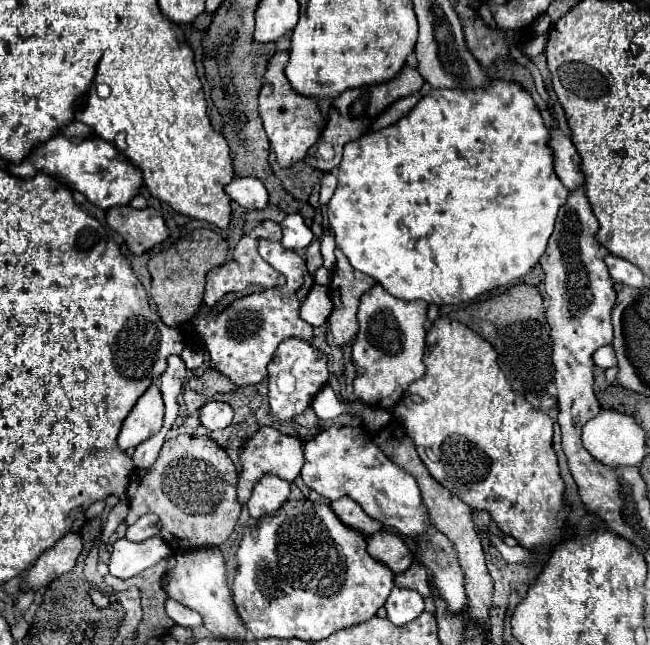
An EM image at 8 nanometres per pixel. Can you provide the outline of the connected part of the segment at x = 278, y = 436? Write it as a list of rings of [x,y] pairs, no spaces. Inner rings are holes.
[[[261,427],[253,437],[247,439],[245,447],[241,449],[241,465],[243,465],[243,473],[239,475],[237,493],[239,493],[241,505],[245,505],[257,477],[261,477],[263,473],[275,473],[289,483],[295,481],[295,477],[301,473],[301,467],[303,467],[303,445],[297,437],[283,435],[283,433],[279,433],[277,429],[271,429],[271,427]]]

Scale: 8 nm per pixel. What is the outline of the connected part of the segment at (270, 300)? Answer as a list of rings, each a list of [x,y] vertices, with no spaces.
[[[265,239],[258,241],[257,251],[265,261],[285,276],[285,285],[241,297],[219,315],[197,315],[187,327],[187,339],[195,345],[205,345],[211,353],[213,369],[227,375],[239,387],[257,385],[267,377],[267,363],[271,361],[281,341],[289,337],[313,337],[313,327],[299,319],[299,305],[315,283],[307,271],[305,259],[297,253],[291,253],[289,249],[283,249],[280,242]]]

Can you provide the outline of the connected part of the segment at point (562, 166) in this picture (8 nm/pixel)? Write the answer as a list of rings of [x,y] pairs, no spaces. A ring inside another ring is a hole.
[[[551,129],[549,135],[549,149],[553,151],[553,167],[561,183],[573,191],[583,185],[583,171],[581,171],[581,157],[571,143],[571,139],[561,133],[559,129]]]

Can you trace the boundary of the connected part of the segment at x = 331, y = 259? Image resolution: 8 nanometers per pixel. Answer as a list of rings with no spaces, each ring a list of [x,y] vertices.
[[[325,227],[325,235],[321,239],[321,253],[323,253],[323,259],[325,259],[325,267],[333,269],[335,267],[335,239],[333,239],[333,233],[329,227]]]

